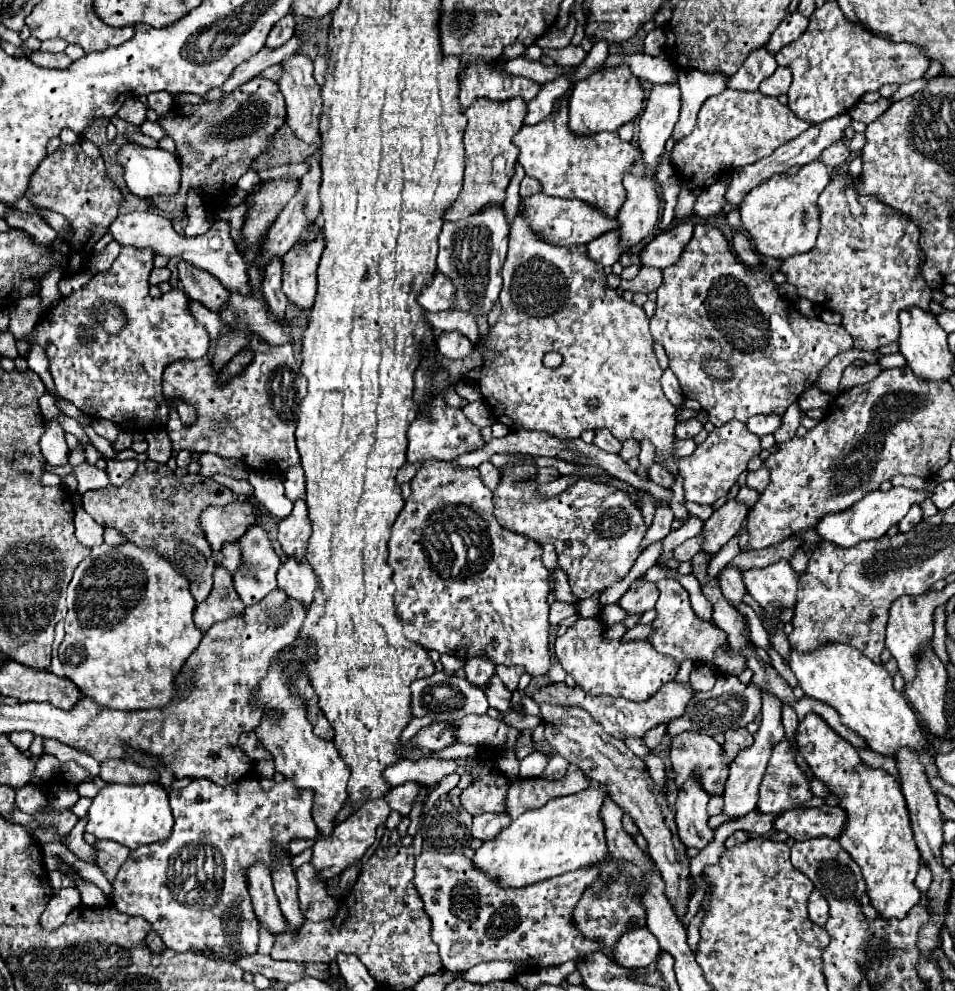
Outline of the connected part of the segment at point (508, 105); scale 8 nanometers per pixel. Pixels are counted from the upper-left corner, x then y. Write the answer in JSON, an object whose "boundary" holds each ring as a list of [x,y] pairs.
{"boundary":[[[474,101],[464,115],[468,117],[468,125],[464,131],[464,145],[466,145],[466,171],[464,171],[464,187],[458,199],[446,209],[446,221],[458,221],[468,215],[478,213],[488,203],[502,203],[506,199],[506,187],[514,175],[514,165],[518,157],[518,149],[512,143],[514,133],[524,125],[526,117],[526,101]]]}

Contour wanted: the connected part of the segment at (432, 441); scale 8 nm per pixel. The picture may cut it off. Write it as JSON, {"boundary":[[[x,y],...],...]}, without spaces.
{"boundary":[[[434,401],[430,405],[428,413],[420,413],[416,417],[416,421],[410,425],[408,441],[410,441],[408,443],[408,463],[426,461],[426,459],[452,461],[454,457],[476,451],[476,449],[480,449],[484,445],[484,441],[480,437],[480,429],[464,417],[462,409],[442,405],[440,401]]]}

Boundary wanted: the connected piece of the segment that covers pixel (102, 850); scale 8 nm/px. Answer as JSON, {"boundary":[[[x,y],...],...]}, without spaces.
{"boundary":[[[96,841],[96,865],[102,869],[108,881],[112,881],[120,869],[120,865],[130,855],[130,849],[118,845],[116,841]]]}

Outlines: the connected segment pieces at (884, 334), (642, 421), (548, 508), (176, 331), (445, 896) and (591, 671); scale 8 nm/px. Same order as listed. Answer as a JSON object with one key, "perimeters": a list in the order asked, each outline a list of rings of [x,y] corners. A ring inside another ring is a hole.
{"perimeters":[[[[846,175],[834,177],[818,199],[822,213],[816,247],[808,253],[786,259],[780,271],[788,277],[788,283],[798,289],[800,297],[806,297],[812,303],[842,315],[842,325],[852,335],[856,349],[876,351],[878,347],[898,339],[898,315],[902,309],[916,305],[924,311],[930,311],[928,303],[932,299],[932,291],[922,281],[922,273],[918,273],[918,261],[922,261],[922,253],[918,253],[918,229],[914,229],[914,223],[906,221],[902,213],[894,215],[886,205],[870,201],[870,197],[858,197],[858,193],[854,193],[854,185],[846,187],[844,181]]],[[[518,211],[514,221],[512,221],[512,231],[510,231],[510,243],[508,243],[508,257],[504,261],[504,267],[502,267],[502,279],[504,279],[504,285],[502,285],[502,291],[500,291],[500,303],[502,303],[502,311],[500,311],[500,317],[496,321],[494,327],[490,327],[488,331],[488,337],[480,337],[480,341],[474,345],[474,351],[470,357],[466,359],[458,359],[458,361],[452,361],[452,359],[446,359],[442,357],[440,359],[440,367],[448,371],[450,375],[450,381],[472,381],[472,383],[478,383],[480,387],[480,393],[484,397],[484,401],[488,403],[488,407],[492,409],[492,415],[502,421],[504,425],[508,425],[510,429],[530,429],[530,431],[546,431],[546,433],[554,433],[556,437],[562,437],[562,439],[576,439],[582,435],[582,431],[586,429],[600,429],[600,427],[606,427],[612,431],[612,435],[620,441],[626,441],[626,439],[636,439],[636,441],[644,441],[644,439],[650,439],[654,445],[656,445],[656,455],[664,455],[666,457],[666,463],[664,467],[668,471],[676,471],[678,465],[676,465],[676,457],[672,457],[672,449],[674,449],[674,427],[676,427],[676,419],[674,419],[674,413],[676,413],[676,407],[672,407],[664,393],[662,393],[662,387],[660,387],[660,377],[662,377],[662,369],[658,365],[658,359],[654,355],[654,337],[648,329],[648,323],[650,319],[646,317],[644,309],[634,305],[634,303],[628,303],[624,301],[622,297],[618,297],[618,293],[614,289],[610,289],[606,285],[606,273],[604,273],[604,267],[596,261],[592,261],[588,257],[588,251],[586,251],[586,245],[574,245],[574,247],[558,247],[558,245],[552,245],[552,243],[546,243],[538,233],[532,231],[532,227],[528,225],[528,221],[524,219],[524,215]],[[548,351],[558,351],[562,357],[564,357],[564,363],[558,367],[558,369],[546,369],[542,365],[542,357],[544,353]],[[588,399],[598,399],[600,405],[596,409],[590,409],[588,407]]],[[[524,459],[518,465],[506,465],[500,469],[500,483],[494,489],[494,517],[496,521],[508,529],[520,535],[530,537],[532,541],[544,545],[552,543],[558,553],[558,565],[568,575],[568,583],[572,587],[572,593],[578,599],[588,599],[596,591],[604,591],[608,585],[620,581],[626,577],[630,567],[640,555],[640,541],[644,539],[646,525],[642,519],[642,513],[638,507],[634,507],[628,499],[628,495],[616,487],[608,487],[604,483],[596,481],[576,481],[572,487],[568,487],[564,493],[538,499],[538,467],[532,459]]],[[[122,247],[110,271],[94,275],[88,285],[64,297],[58,307],[44,313],[34,331],[28,335],[30,343],[38,343],[46,349],[46,355],[50,359],[50,373],[54,377],[56,391],[62,399],[74,403],[84,415],[92,419],[110,419],[112,423],[126,427],[126,431],[140,433],[152,429],[166,429],[166,423],[170,419],[170,407],[162,393],[164,369],[180,359],[200,359],[208,353],[210,347],[210,335],[206,333],[204,325],[198,325],[192,317],[184,291],[174,289],[170,293],[164,293],[160,299],[150,297],[148,279],[154,269],[154,257],[156,253],[150,247]],[[102,301],[114,301],[126,313],[128,325],[126,329],[122,329],[122,333],[108,335],[94,321],[92,309]]],[[[424,851],[414,865],[414,887],[424,901],[424,911],[432,921],[432,941],[438,945],[438,955],[448,971],[468,971],[484,961],[526,961],[534,969],[554,967],[598,951],[602,945],[598,945],[598,941],[586,941],[586,937],[574,929],[572,921],[574,905],[580,901],[584,889],[596,879],[598,867],[586,867],[550,881],[540,881],[526,889],[498,889],[498,885],[488,881],[488,877],[482,877],[482,873],[472,869],[470,859],[462,853],[444,855]]],[[[600,615],[592,619],[578,617],[554,643],[554,655],[568,675],[574,677],[576,685],[590,695],[612,695],[630,701],[648,701],[656,691],[676,679],[680,663],[674,657],[658,653],[650,641],[620,641],[606,639],[606,625]]]]}

